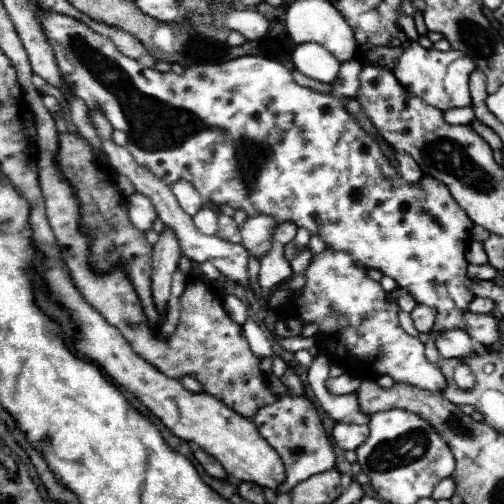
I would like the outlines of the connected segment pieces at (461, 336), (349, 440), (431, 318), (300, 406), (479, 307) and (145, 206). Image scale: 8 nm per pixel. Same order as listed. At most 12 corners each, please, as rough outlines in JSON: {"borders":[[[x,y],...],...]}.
{"borders":[[[461,328],[435,332],[441,358],[465,358],[475,352]],[[335,422],[331,432],[343,450],[355,450],[365,436],[367,424]],[[415,306],[411,312],[413,326],[419,332],[433,328],[437,310]],[[279,396],[253,422],[285,464],[277,494],[335,468],[317,408]],[[473,298],[469,312],[487,314],[493,308],[489,298]],[[145,194],[129,196],[129,218],[143,232],[153,228],[157,212]]]}

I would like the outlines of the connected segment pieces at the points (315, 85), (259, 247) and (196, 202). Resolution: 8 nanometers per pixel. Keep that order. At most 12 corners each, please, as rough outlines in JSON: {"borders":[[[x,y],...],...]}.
{"borders":[[[293,70],[293,78],[297,84],[329,92],[331,86],[311,80],[303,76],[299,70]],[[271,216],[247,218],[243,246],[261,260],[273,244]],[[189,182],[171,186],[179,206],[195,216],[203,206],[201,196]]]}

